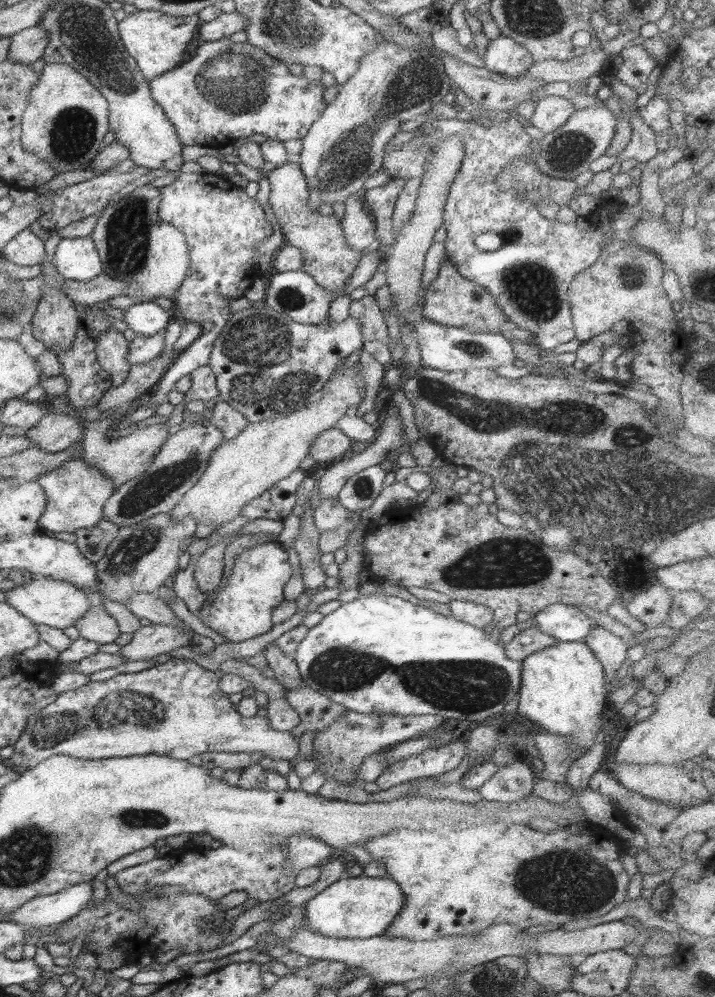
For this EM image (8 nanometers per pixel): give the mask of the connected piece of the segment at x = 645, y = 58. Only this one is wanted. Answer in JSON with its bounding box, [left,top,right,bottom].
[617,45,658,95]

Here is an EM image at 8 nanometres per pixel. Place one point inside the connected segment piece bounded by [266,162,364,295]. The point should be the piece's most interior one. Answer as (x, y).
(328, 258)

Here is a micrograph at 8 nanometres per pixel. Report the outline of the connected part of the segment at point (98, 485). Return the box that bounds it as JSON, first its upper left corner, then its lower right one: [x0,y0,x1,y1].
[35,459,116,535]

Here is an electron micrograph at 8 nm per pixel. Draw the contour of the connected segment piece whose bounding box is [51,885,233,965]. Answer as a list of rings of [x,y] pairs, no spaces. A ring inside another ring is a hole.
[[[163,886],[161,892],[163,892],[161,895],[155,895],[156,892],[154,891],[135,895],[139,900],[139,904],[141,904],[139,911],[122,908],[120,903],[111,901],[109,895],[102,902],[98,902],[96,906],[93,906],[94,901],[90,900],[82,907],[80,912],[76,913],[75,917],[63,922],[63,928],[58,926],[55,933],[53,931],[51,933],[55,934],[62,944],[73,944],[77,936],[84,934],[85,942],[91,942],[89,947],[93,954],[97,954],[103,948],[120,948],[126,953],[125,964],[134,965],[145,954],[155,957],[159,953],[168,952],[168,950],[174,950],[175,948],[181,948],[183,954],[196,954],[214,950],[218,944],[223,942],[223,938],[225,938],[233,923],[226,920],[226,912],[219,909],[217,901],[201,894],[183,891],[178,889],[177,886]]]

